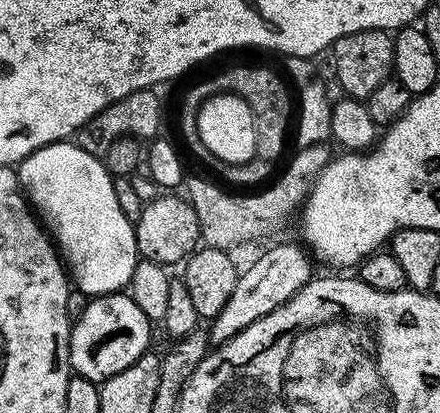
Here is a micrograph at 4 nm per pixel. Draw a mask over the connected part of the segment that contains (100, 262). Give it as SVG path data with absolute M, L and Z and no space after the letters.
M64 140L34 150L17 166L19 185L23 187L28 203L41 219L42 225L53 235L54 245L74 285L76 282L80 292L86 296L118 294L130 287L133 268L141 260L135 243L134 225L125 212L121 212L117 204L117 192L113 192L113 174L103 165L100 159L89 156L89 152L82 150L74 141Z

